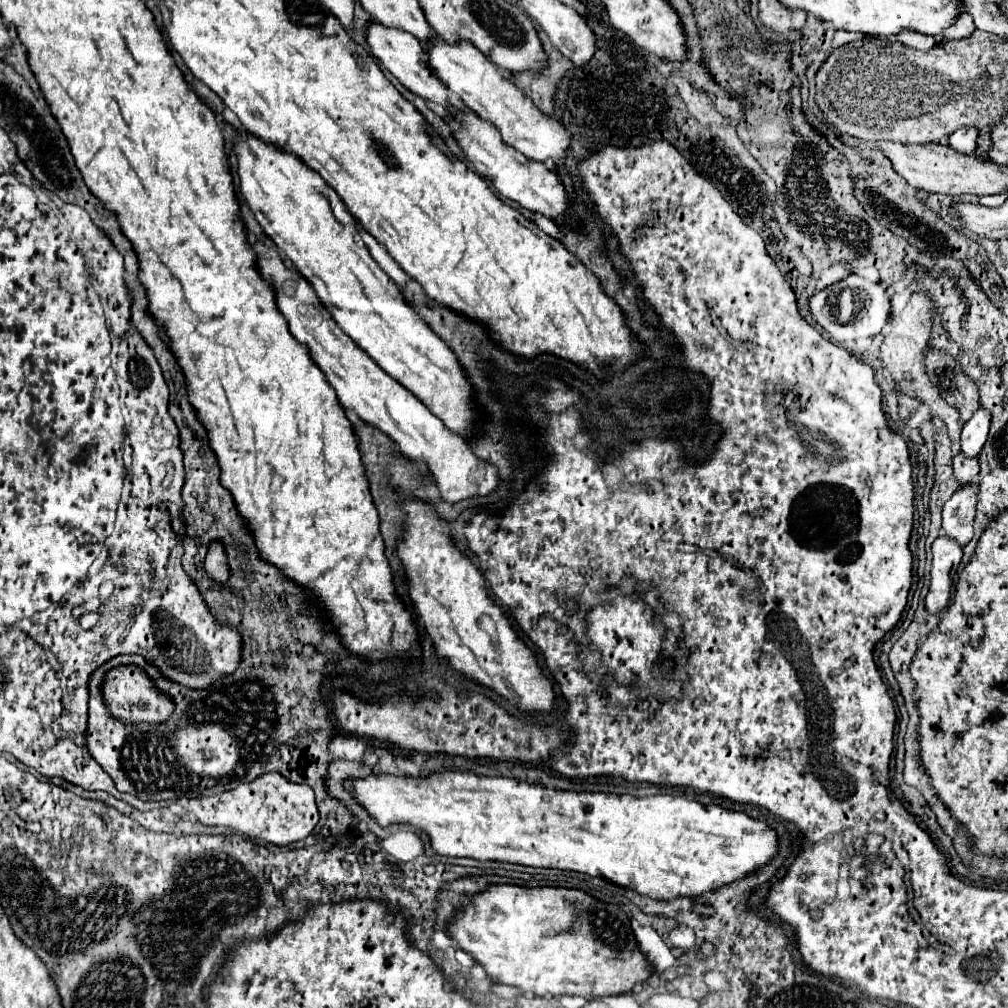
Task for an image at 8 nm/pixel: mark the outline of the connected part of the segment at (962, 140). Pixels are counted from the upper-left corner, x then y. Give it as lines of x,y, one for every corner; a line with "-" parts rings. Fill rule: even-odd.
962,127
950,135
950,147
956,151
970,155
976,151
976,141
978,141
978,129
976,127

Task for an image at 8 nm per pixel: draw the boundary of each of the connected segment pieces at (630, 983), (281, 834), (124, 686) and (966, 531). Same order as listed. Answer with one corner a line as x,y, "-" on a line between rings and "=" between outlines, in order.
490,885
486,891
474,895
470,899
468,907
460,907
460,911
450,921
448,931
450,931
450,937
454,939
456,947
470,953
486,969
486,973
490,977
494,977
498,983
514,985
514,987
518,987
526,993
534,993
534,995
552,995
552,997
556,997
556,995
578,995
578,997
584,997
584,999
600,999
600,997
608,997
608,995
622,995
622,993
630,993
636,983
646,983
654,973
648,957
638,949
636,937
630,929
628,915
618,905
598,901
598,899
590,897
588,893
578,891
578,889
560,889
560,887
526,889
526,887
518,887
518,885
=
264,773
250,783
242,783
232,791
188,799
186,809
192,811
200,823
234,827
250,839
264,839
274,845
290,845
306,839
318,823
318,809
314,803
314,791
306,785
298,785
282,777
280,773
=
122,665
108,671
104,677
104,703
108,711
122,723
162,723
172,715
174,709
170,697
160,693
150,677
134,665
=
978,483
962,485
942,511
942,529
958,543
966,545
972,539
972,523
978,505

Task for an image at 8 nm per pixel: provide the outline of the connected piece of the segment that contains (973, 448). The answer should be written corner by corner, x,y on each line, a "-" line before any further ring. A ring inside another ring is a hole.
980,407
966,423
964,423
964,429
962,429
962,453
974,457
982,451
984,443
986,443
986,437
988,437
988,429
990,429
990,421
992,421
992,415
988,409

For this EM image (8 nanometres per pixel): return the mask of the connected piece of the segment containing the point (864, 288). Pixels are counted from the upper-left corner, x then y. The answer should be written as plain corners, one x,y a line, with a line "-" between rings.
856,275
826,287
824,291
812,295
810,299
810,313
814,321
840,345
848,345
862,337
874,337
882,331
882,327
890,319
890,297
886,295
884,287
864,285
858,281

